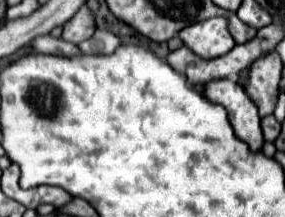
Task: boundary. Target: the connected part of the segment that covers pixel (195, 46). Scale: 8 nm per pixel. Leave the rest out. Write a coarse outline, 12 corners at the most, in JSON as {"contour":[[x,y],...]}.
{"contour":[[220,17],[178,35],[188,49],[216,59],[236,45]]}

